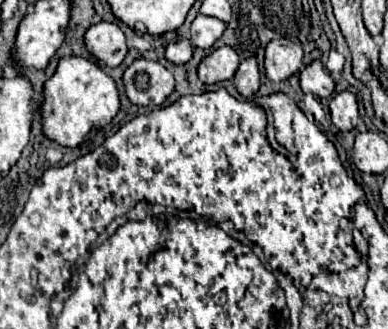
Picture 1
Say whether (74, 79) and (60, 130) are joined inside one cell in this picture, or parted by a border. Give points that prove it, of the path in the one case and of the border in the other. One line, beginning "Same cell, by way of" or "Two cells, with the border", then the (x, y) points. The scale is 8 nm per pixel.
Same cell, by way of (63, 102)

